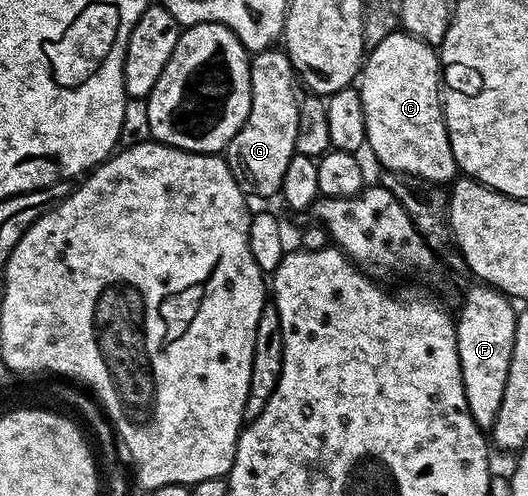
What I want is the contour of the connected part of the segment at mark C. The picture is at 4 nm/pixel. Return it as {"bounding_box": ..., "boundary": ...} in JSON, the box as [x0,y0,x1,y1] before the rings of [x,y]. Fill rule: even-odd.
{"bounding_box":[359,32,458,186],"boundary":[[[393,32],[391,38],[383,38],[379,46],[368,49],[359,73],[359,91],[365,115],[365,142],[382,169],[438,186],[448,185],[458,175],[455,154],[451,154],[451,142],[445,129],[441,66],[434,49],[406,32]]]}

